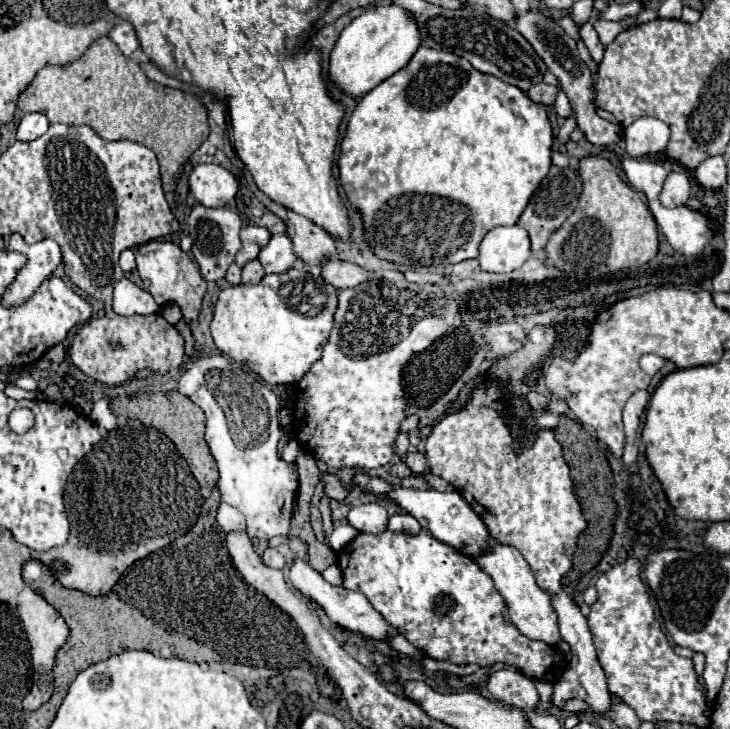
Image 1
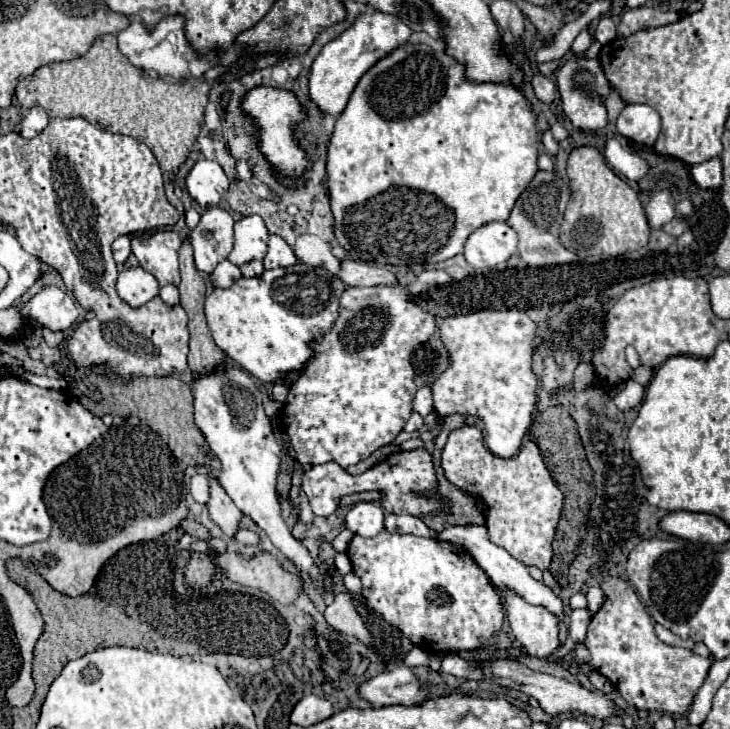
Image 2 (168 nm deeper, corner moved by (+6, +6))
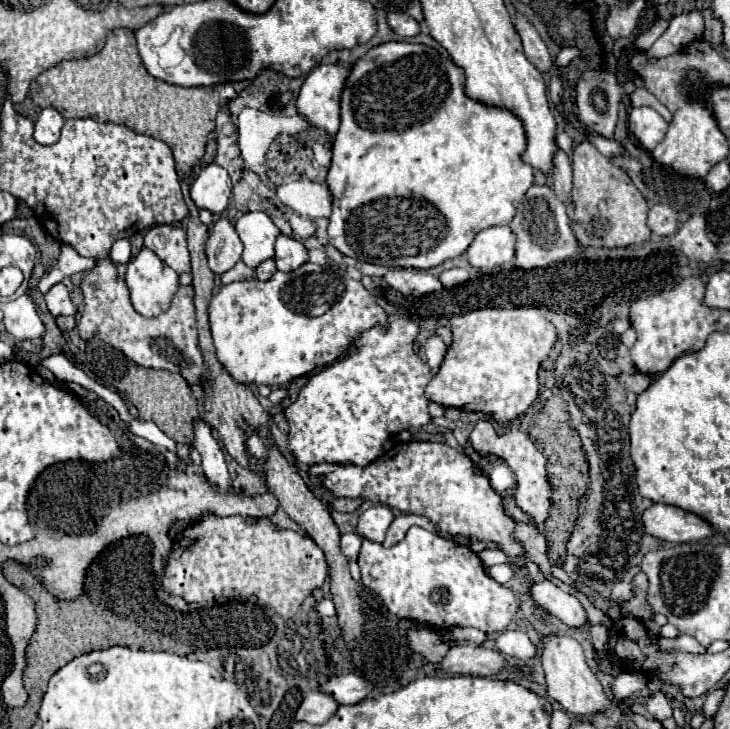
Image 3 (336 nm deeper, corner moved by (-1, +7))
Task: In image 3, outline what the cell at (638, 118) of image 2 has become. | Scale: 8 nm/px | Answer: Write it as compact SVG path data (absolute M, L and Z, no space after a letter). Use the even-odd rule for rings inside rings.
M634 107L628 115L628 127L646 151L652 151L668 131L668 123L652 107Z

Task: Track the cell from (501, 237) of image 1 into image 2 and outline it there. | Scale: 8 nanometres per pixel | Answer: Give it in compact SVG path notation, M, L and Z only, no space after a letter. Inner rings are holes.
M489 222L477 228L465 244L465 258L475 268L495 268L517 252L517 232L507 222Z

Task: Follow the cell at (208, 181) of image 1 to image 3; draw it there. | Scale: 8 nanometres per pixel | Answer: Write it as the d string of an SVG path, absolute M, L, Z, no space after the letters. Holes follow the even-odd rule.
M210 163L202 169L190 187L190 197L198 209L208 209L214 215L226 211L232 195L232 181L224 167Z

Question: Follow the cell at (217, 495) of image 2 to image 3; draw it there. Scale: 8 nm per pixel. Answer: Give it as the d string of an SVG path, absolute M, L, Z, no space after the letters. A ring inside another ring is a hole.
M202 417L194 421L194 447L202 455L202 471L208 481L218 485L218 489L224 489L226 493L230 489L230 475L226 469L224 453L218 441L212 437L212 427Z

